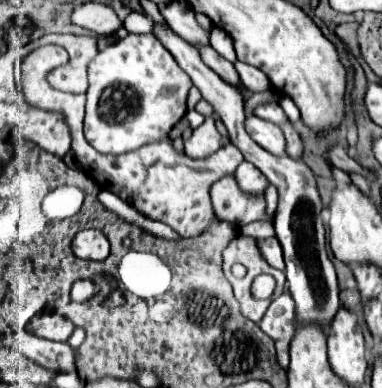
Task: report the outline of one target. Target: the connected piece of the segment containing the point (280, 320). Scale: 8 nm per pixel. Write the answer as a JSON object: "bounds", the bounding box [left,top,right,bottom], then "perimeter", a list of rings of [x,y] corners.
{"bounds":[260,291,294,369],"perimeter":[[[284,291],[276,297],[260,321],[260,329],[272,337],[276,345],[276,357],[280,367],[288,369],[290,363],[290,341],[294,337],[294,303],[292,295]]]}

